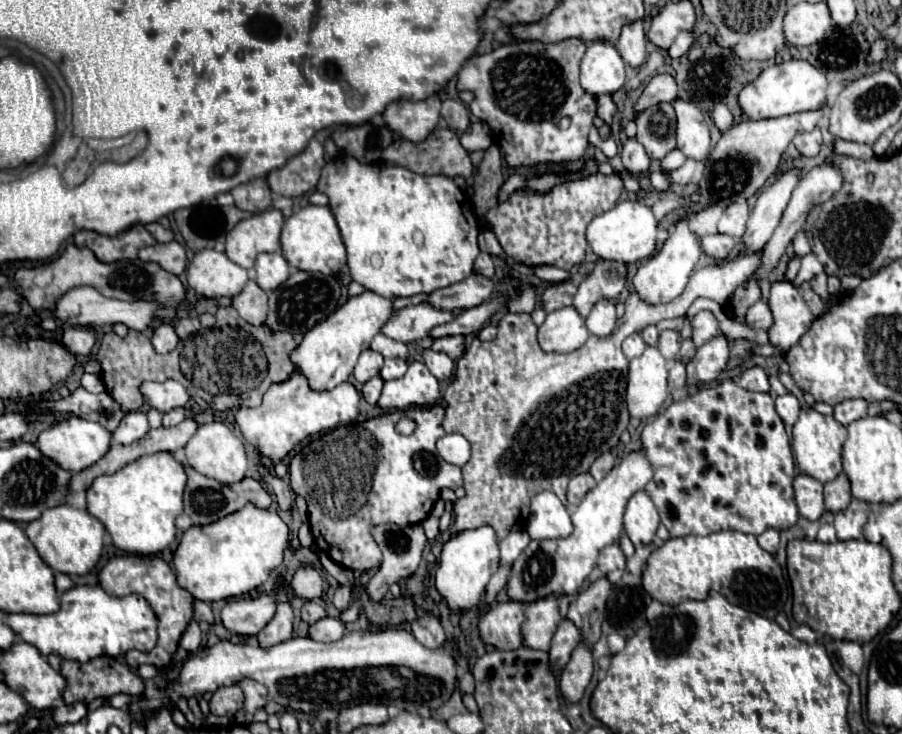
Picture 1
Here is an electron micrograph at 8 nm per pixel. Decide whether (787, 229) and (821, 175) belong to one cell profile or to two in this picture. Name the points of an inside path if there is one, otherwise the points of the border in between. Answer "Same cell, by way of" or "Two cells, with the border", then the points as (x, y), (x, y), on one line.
Same cell, by way of (801, 201)

